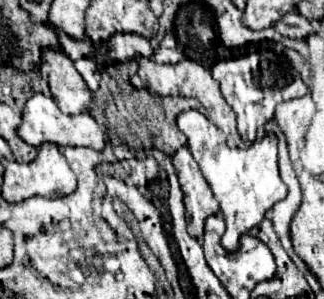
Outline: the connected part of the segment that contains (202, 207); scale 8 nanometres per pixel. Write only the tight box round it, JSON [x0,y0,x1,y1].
[173,146,219,240]

